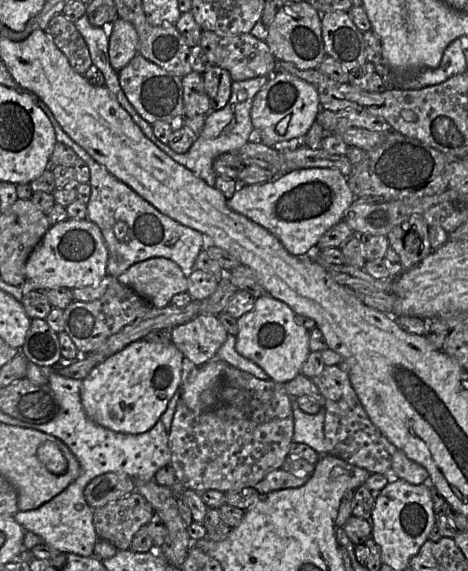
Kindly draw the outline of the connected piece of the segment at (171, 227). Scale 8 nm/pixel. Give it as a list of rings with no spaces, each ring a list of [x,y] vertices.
[[[38,99],[36,102],[51,121],[56,140],[70,147],[89,167],[90,180],[88,183],[91,187],[91,195],[86,204],[87,219],[99,227],[106,243],[108,249],[107,274],[117,278],[135,263],[154,257],[163,257],[175,262],[183,274],[188,277],[193,271],[198,254],[203,249],[202,233],[162,214],[129,186],[109,173],[64,132],[49,107],[42,100]]]

